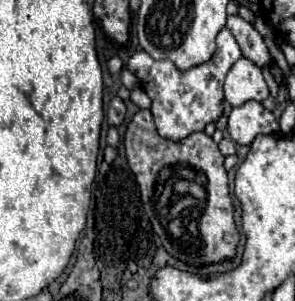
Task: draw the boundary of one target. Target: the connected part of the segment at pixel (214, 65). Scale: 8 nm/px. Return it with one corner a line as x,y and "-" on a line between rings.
224,27
218,33
218,49
214,57
190,71
178,71
170,61
154,61
146,51
138,51
130,57
128,69
140,79
148,97
152,99
152,115
156,129
162,137
180,141
194,131
204,131
210,121
216,121
222,113
222,83
230,67
242,57
242,51
234,35

